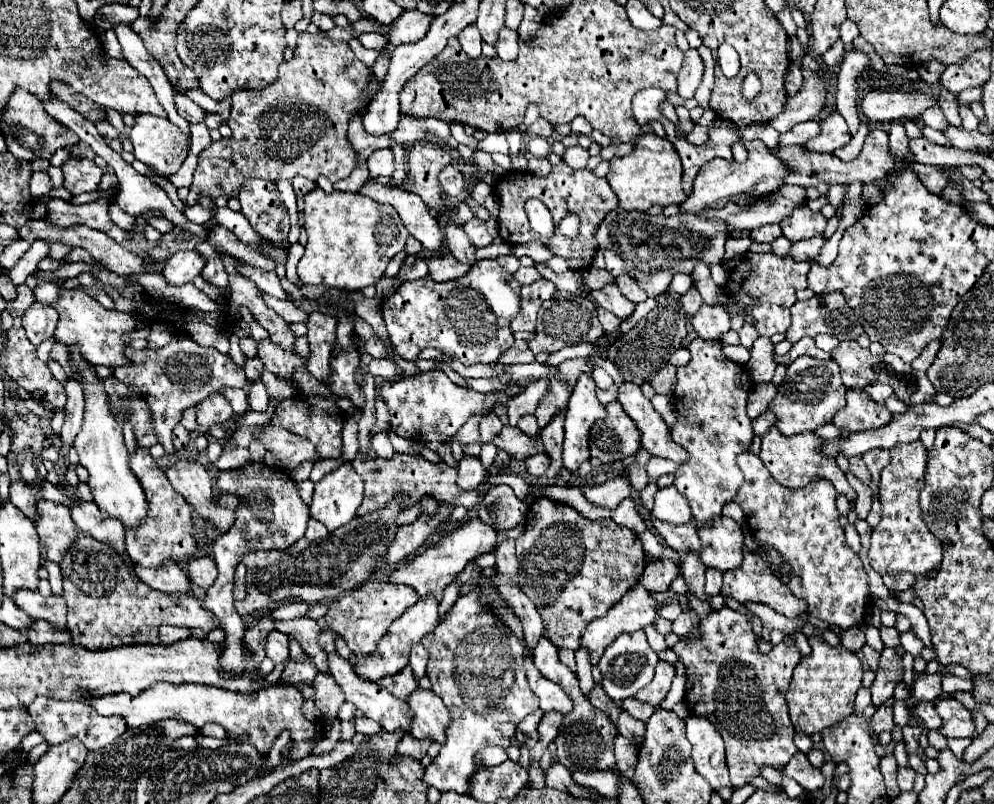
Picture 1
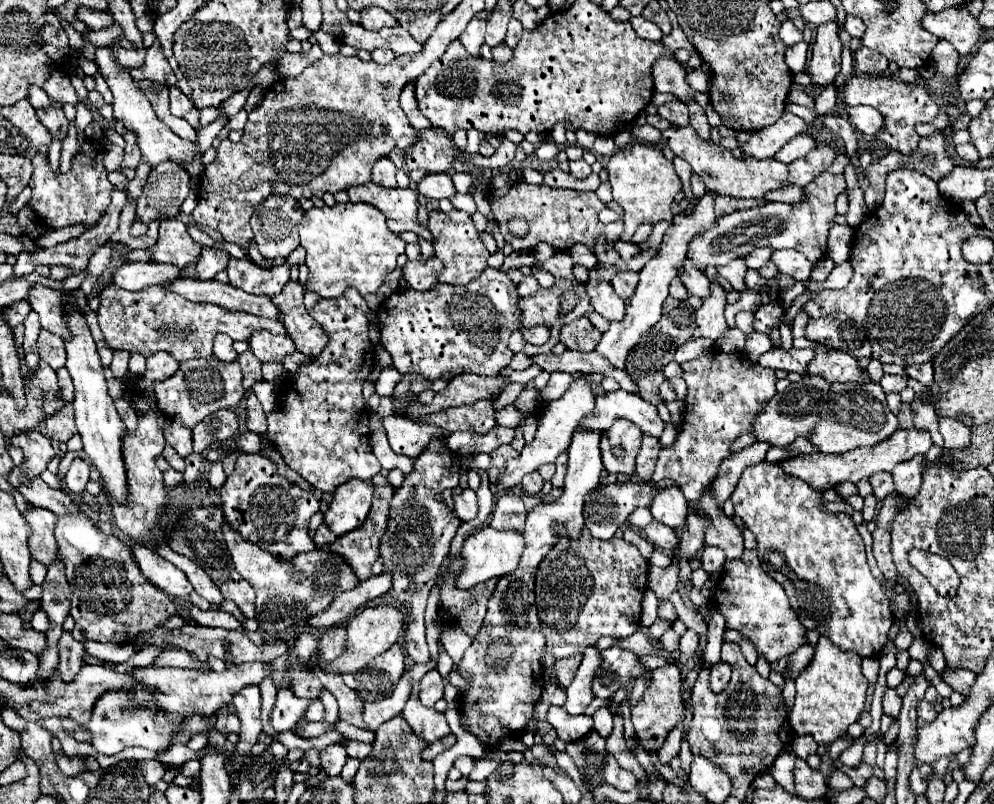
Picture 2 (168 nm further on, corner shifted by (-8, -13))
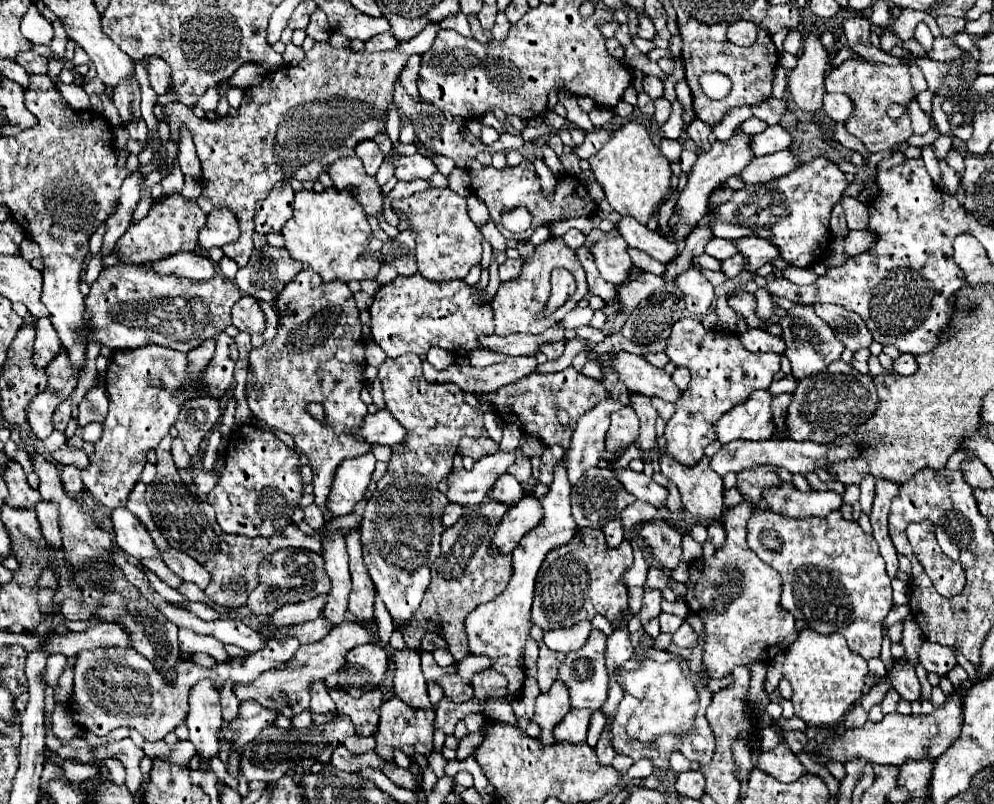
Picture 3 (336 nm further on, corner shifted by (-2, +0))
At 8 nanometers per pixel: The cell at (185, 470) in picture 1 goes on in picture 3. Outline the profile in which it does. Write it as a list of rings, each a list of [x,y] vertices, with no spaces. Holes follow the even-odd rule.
[[[286,547],[266,555],[266,559],[258,567],[258,577],[260,577],[260,583],[250,593],[246,605],[254,615],[260,615],[260,617],[270,617],[286,603],[296,603],[302,599],[306,601],[306,599],[312,599],[314,595],[322,595],[330,591],[330,577],[326,575],[326,569],[324,569],[324,557],[320,553],[306,551],[306,549]]]

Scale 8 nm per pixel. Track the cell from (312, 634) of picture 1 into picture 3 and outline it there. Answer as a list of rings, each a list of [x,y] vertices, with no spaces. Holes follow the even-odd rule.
[[[334,687],[330,689],[330,697],[336,703],[336,709],[352,719],[358,735],[374,735],[374,727],[378,723],[378,707],[384,701],[380,689],[372,689],[362,693],[360,699],[354,699],[348,691]]]

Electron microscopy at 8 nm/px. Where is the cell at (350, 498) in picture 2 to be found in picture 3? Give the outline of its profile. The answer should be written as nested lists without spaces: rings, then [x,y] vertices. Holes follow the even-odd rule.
[[[372,453],[340,463],[334,475],[330,497],[326,501],[326,507],[334,517],[348,515],[354,505],[364,497],[364,491],[374,473],[374,463],[376,459]]]

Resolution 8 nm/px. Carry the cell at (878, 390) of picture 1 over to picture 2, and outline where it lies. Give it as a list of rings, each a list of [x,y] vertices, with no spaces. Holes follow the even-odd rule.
[[[884,374],[880,380],[880,386],[884,388],[884,392],[900,392],[902,388],[906,388],[906,378],[900,374]]]

